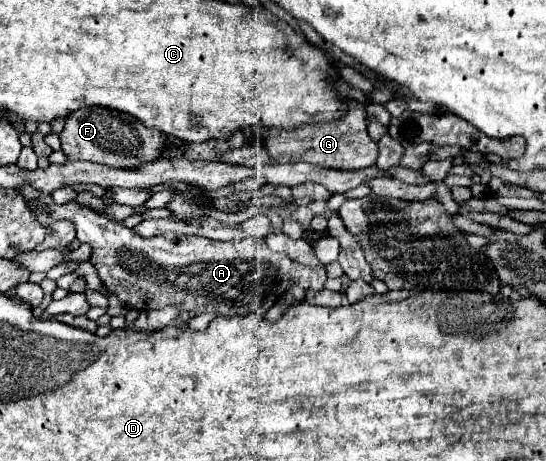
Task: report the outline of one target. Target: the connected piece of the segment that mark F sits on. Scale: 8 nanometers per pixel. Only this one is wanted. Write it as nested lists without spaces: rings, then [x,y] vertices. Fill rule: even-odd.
[[[85,105],[67,115],[61,131],[61,151],[71,159],[95,161],[109,167],[135,167],[159,157],[167,157],[163,151],[163,133],[145,127],[139,119],[117,109],[105,109]]]

